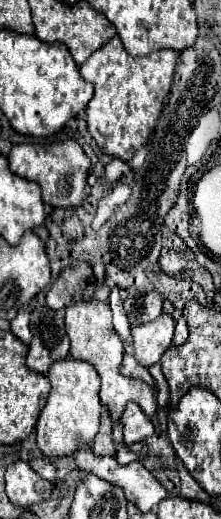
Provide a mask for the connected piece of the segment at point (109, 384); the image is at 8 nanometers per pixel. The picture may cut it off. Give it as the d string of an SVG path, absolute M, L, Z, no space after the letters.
M90 299L90 301L74 301L66 309L66 333L70 337L70 355L74 359L82 359L94 365L94 369L100 375L102 387L100 387L100 401L108 409L108 415L112 421L118 421L122 417L122 411L128 401L134 401L142 407L144 413L156 413L158 403L154 397L154 389L146 385L144 381L136 381L130 377L124 377L120 373L122 357L124 357L124 341L118 337L118 333L112 327L112 311L108 303Z

